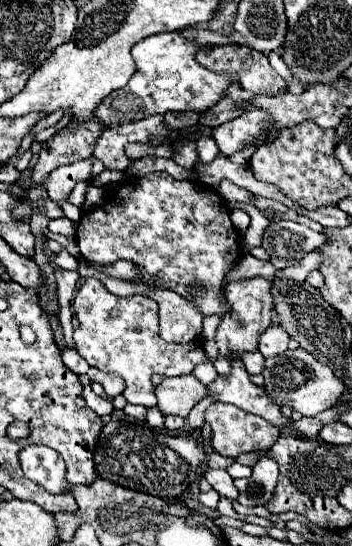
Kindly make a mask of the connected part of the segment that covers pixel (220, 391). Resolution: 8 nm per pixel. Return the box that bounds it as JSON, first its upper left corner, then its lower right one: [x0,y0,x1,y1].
[209,362,293,434]

